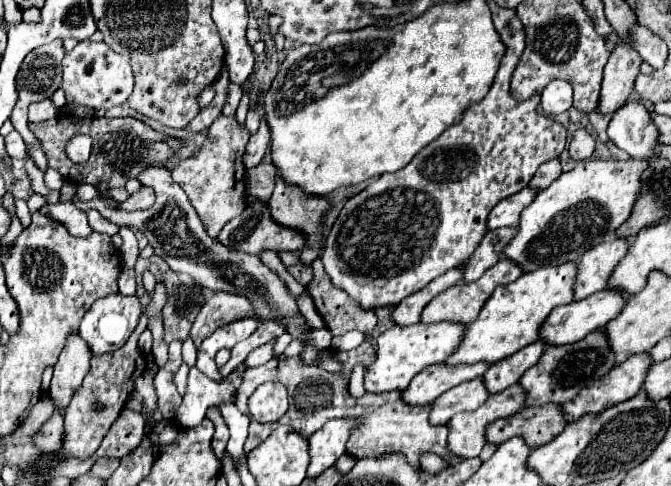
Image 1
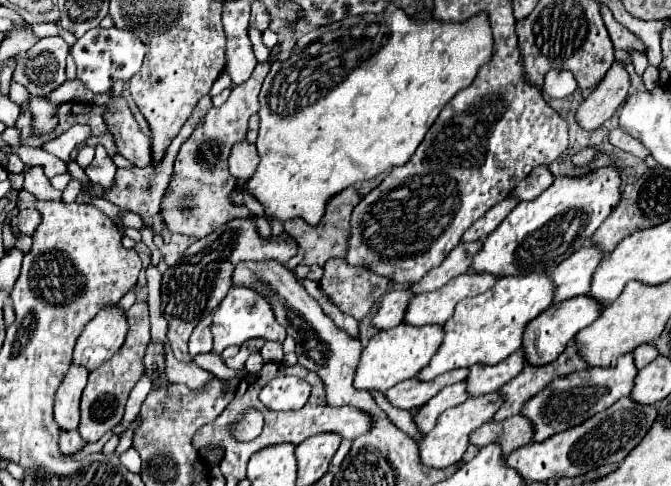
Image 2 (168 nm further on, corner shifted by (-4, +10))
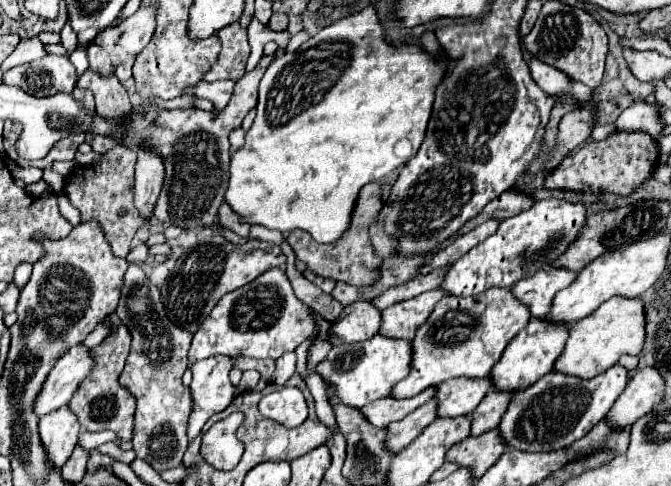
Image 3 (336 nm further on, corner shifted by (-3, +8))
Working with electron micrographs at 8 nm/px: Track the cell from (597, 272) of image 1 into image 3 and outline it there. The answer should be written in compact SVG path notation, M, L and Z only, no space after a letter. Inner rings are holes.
M552 268L548 272L538 272L530 278L522 278L512 292L518 300L526 302L532 310L532 316L544 318L550 312L550 306L554 302L554 294L558 290L564 290L574 282L578 274L568 268Z

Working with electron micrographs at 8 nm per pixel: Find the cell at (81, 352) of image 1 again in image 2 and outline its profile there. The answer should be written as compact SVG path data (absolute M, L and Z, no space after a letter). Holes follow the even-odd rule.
M71 364L55 398L55 422L65 432L77 430L79 426L79 400L85 384L87 384L87 372Z

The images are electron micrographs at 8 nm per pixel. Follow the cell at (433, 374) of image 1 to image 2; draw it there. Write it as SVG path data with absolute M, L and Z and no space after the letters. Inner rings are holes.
M459 368L455 372L447 372L443 376L437 376L435 380L427 382L427 384L415 384L415 378L405 380L403 384L395 384L393 388L389 388L385 392L385 398L401 410L415 410L419 406L423 406L427 400L431 400L439 390L443 390L449 384L455 382L463 382L467 378L467 368Z

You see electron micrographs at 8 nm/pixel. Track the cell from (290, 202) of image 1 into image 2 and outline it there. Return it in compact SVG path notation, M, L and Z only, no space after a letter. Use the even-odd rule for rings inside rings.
M355 186L339 192L339 196L331 198L331 204L327 204L327 212L323 216L323 224L319 224L319 228L311 228L305 220L289 220L283 222L285 232L299 244L299 248L305 252L305 264L313 266L325 266L327 260L331 258L345 258L347 256L347 248L349 248L349 220L351 220L351 212L353 208L359 204L361 196L359 190Z

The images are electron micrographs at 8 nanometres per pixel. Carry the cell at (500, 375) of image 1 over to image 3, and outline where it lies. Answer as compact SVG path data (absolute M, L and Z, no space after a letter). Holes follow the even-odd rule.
M454 378L438 386L438 416L462 416L476 410L482 398L494 390L492 378Z

